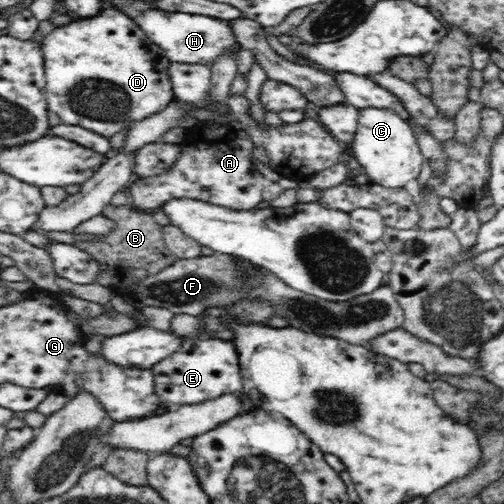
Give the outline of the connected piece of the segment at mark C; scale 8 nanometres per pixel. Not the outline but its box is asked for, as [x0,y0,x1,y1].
[347,107,425,189]

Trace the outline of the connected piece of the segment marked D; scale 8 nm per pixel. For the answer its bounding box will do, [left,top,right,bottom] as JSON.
[41,8,175,138]

